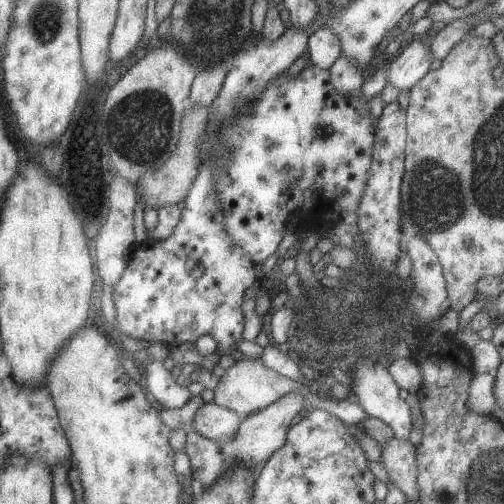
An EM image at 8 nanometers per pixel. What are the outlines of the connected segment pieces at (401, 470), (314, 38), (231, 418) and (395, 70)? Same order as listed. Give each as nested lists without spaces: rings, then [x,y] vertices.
[[[391,437],[387,440],[381,446],[379,464],[383,466],[388,480],[403,492],[406,500],[418,500],[415,447],[409,439]]]
[[[318,28],[307,39],[307,52],[309,60],[321,70],[329,68],[332,62],[337,60],[337,56],[342,54],[339,44],[339,38],[327,30],[327,28]]]
[[[215,402],[203,403],[193,414],[193,426],[199,436],[208,439],[232,438],[238,429],[242,416]]]
[[[432,32],[425,40],[411,40],[398,53],[390,57],[390,66],[387,70],[386,82],[391,84],[397,92],[409,91],[409,88],[427,74],[432,56],[429,49]]]

